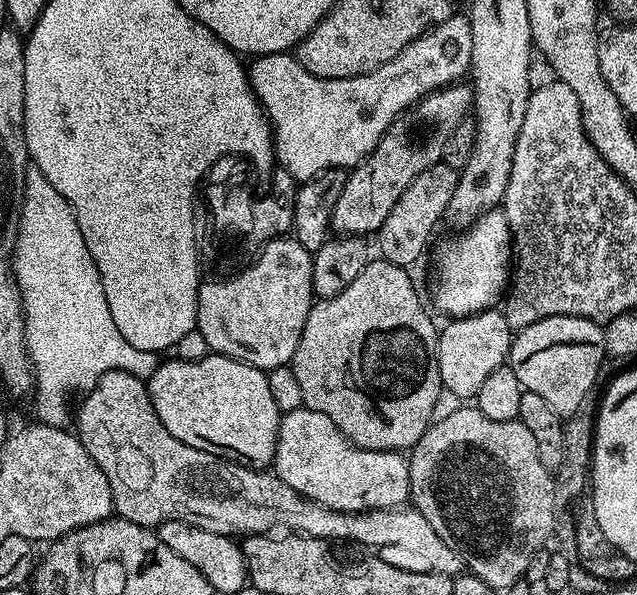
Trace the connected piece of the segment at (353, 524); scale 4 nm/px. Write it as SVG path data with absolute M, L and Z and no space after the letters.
M108 371L93 387L90 387L81 408L76 408L75 434L77 440L91 453L95 465L103 469L111 485L113 505L116 514L140 527L155 529L160 523L179 521L211 533L230 537L263 535L266 533L300 533L312 539L350 539L353 543L362 543L365 547L394 547L396 558L415 573L443 573L447 576L462 574L461 554L442 541L439 533L431 529L427 517L419 513L412 505L387 507L380 511L336 511L327 509L307 497L303 497L291 485L284 483L278 475L268 470L256 471L253 467L244 467L231 459L220 459L218 455L207 453L203 449L191 449L183 445L167 429L151 405L151 397L146 380L135 377L126 371Z

